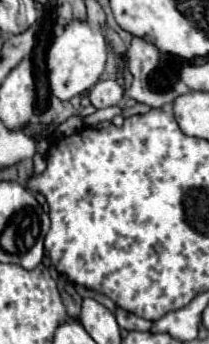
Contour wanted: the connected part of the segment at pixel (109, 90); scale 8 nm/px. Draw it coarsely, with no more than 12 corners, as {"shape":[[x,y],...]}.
{"shape":[[107,79],[91,87],[89,99],[95,109],[119,105],[123,85]]}

